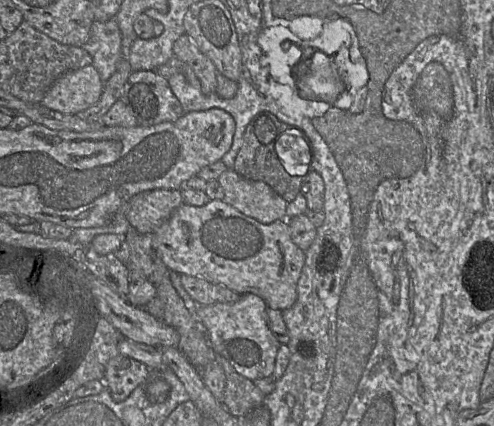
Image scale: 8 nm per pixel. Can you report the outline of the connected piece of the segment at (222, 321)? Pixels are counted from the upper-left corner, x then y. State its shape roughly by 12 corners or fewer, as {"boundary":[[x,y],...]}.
{"boundary":[[266,302],[198,306],[216,355],[255,381],[274,373],[280,343]]}

